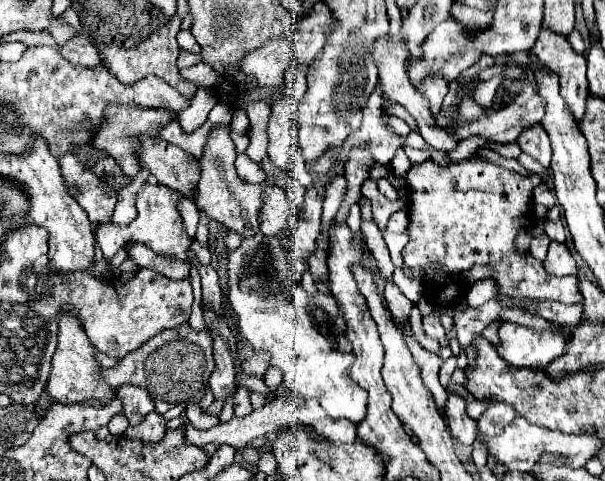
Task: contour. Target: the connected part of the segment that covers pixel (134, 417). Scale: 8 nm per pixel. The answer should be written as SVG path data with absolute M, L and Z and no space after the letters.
M123 385L117 393L123 403L123 413L129 419L129 425L139 425L147 413L155 411L155 401L151 401L143 387Z

